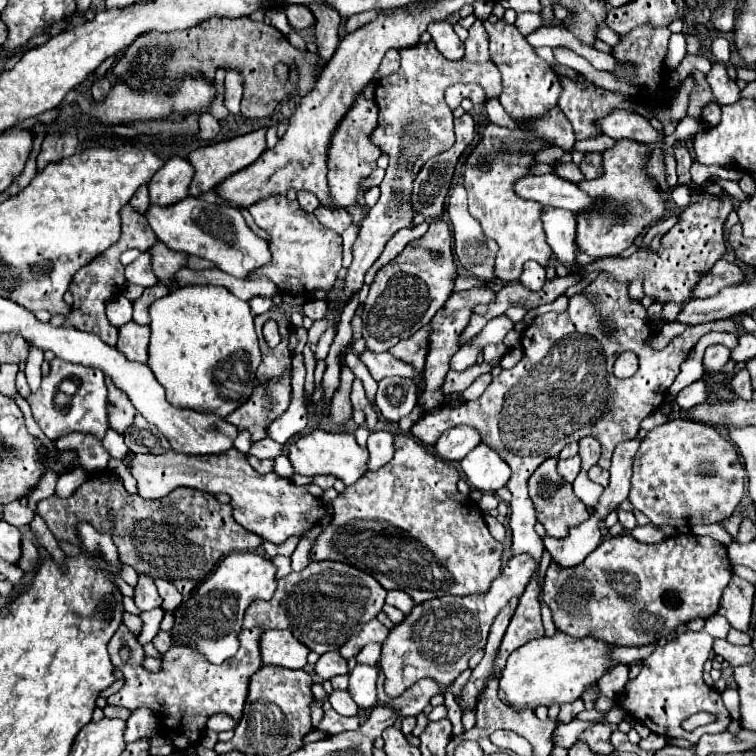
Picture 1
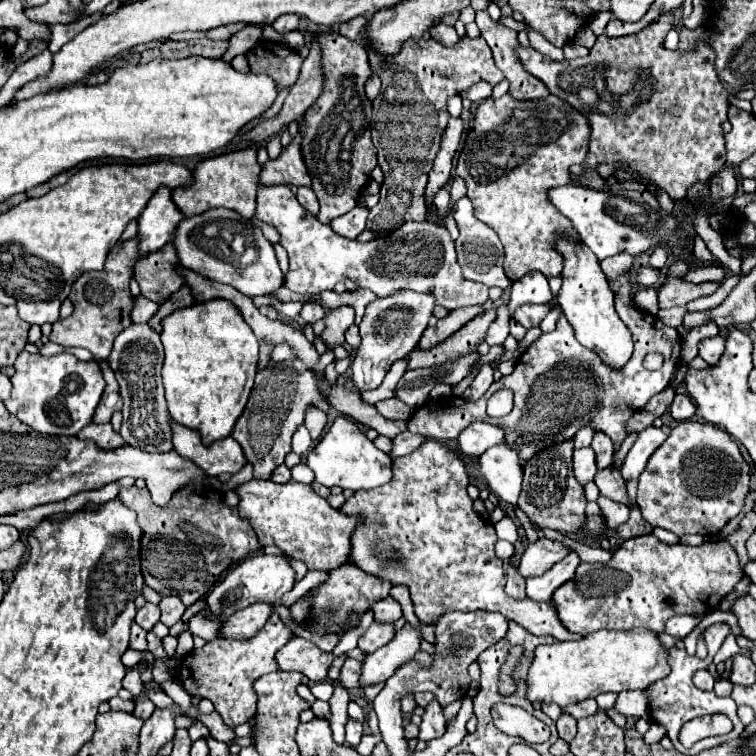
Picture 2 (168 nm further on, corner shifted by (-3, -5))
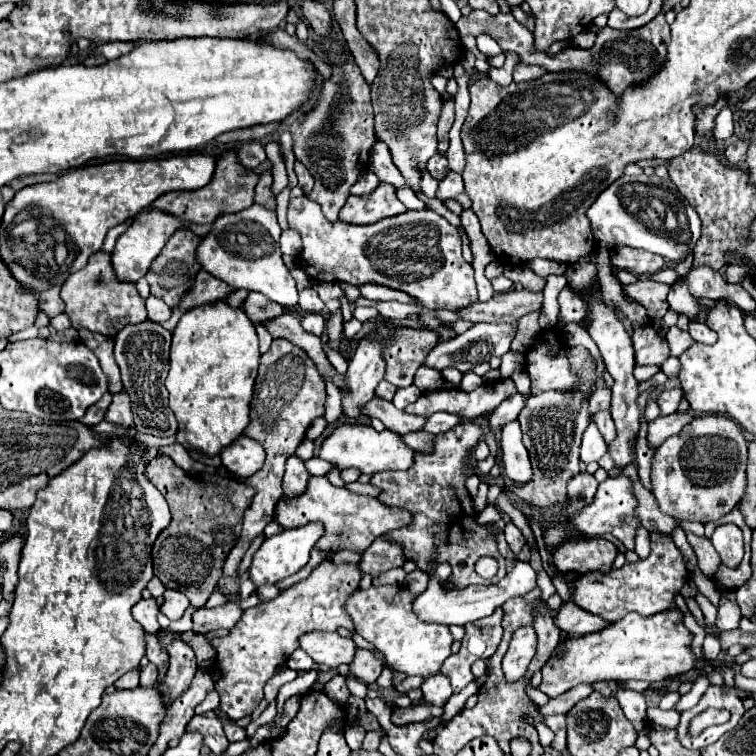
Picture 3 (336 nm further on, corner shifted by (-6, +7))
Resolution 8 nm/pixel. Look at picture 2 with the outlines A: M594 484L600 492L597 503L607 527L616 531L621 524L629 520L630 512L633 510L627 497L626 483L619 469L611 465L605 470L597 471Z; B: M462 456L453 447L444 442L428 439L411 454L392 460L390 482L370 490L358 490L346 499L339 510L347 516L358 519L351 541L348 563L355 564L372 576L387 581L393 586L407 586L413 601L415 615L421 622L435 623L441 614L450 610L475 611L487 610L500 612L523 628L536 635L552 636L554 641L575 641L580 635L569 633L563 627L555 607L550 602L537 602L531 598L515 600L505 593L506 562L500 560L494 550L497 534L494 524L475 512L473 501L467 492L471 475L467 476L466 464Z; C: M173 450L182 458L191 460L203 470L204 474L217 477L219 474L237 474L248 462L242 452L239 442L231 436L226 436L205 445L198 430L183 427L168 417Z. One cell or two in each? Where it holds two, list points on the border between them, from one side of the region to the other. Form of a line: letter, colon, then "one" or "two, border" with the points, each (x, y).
A: two, border (600, 493), (615, 500), (630, 506)
B: one
C: one

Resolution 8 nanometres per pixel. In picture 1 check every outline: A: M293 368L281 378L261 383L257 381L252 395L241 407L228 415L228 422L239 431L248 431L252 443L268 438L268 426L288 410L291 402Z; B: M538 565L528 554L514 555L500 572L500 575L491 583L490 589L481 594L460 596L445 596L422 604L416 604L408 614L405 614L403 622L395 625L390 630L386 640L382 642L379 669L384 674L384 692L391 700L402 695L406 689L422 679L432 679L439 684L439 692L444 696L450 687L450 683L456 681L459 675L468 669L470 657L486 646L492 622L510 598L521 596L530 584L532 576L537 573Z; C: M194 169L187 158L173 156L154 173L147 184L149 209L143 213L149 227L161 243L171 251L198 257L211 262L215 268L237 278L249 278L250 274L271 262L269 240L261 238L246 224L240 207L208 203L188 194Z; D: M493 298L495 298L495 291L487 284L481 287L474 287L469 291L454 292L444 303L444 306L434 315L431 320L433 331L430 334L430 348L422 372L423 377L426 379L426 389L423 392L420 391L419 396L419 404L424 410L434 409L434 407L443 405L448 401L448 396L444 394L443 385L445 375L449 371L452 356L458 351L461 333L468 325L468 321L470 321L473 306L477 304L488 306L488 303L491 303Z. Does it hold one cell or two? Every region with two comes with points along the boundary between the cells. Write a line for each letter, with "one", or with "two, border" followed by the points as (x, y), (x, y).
A: one
B: one
C: two, border (188, 196), (171, 205), (159, 206), (154, 204), (149, 206)
D: one

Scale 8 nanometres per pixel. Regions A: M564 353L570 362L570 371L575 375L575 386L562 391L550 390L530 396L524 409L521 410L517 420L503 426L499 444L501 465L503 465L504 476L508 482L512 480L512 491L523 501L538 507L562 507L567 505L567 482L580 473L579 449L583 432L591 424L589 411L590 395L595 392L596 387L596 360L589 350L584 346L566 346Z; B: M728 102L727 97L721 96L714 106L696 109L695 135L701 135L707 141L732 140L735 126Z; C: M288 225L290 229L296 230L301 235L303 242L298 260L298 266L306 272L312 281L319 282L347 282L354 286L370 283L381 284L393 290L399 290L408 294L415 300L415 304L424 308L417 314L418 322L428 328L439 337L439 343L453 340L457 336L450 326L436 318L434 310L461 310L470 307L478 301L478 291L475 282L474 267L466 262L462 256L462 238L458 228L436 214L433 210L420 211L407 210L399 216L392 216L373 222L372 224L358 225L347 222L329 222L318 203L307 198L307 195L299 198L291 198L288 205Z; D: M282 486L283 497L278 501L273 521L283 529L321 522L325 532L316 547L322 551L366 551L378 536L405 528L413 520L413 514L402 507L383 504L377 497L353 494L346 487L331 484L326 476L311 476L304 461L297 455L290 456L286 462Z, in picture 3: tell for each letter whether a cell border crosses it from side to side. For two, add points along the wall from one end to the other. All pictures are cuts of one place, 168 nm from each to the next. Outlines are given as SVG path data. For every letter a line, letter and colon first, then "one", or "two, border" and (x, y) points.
A: two, border (517, 420), (521, 442), (531, 463), (532, 478), (529, 482), (516, 486)
B: two, border (727, 106), (713, 119), (711, 129), (713, 138)
C: one
D: two, border (311, 476), (306, 489), (302, 493), (293, 498), (282, 497)

